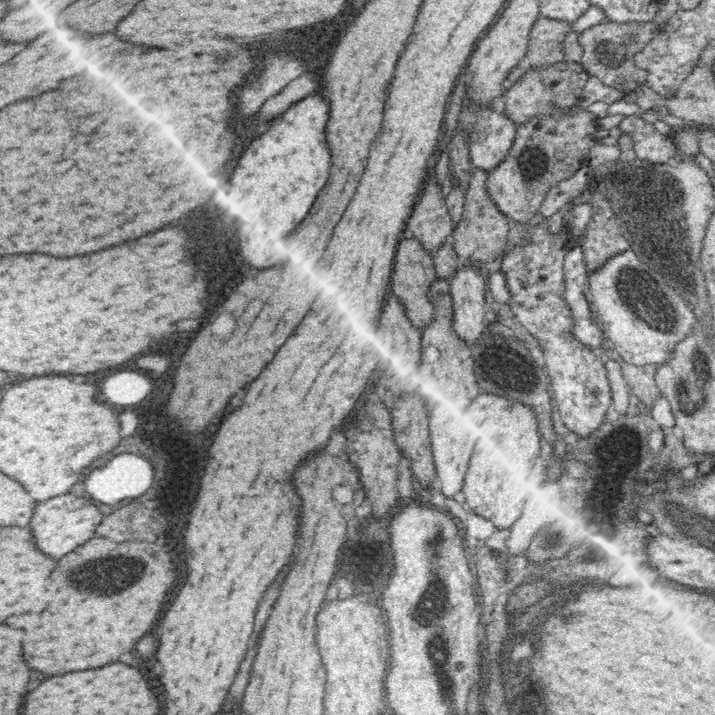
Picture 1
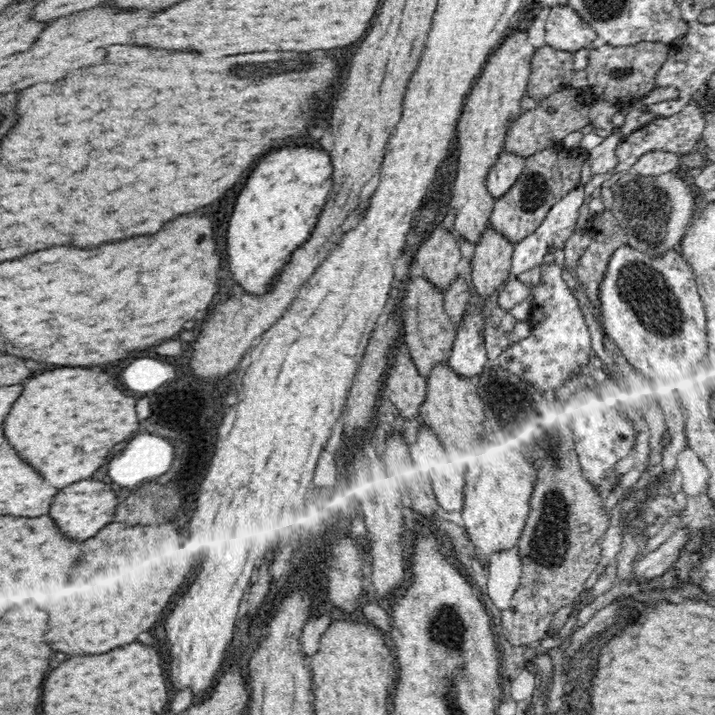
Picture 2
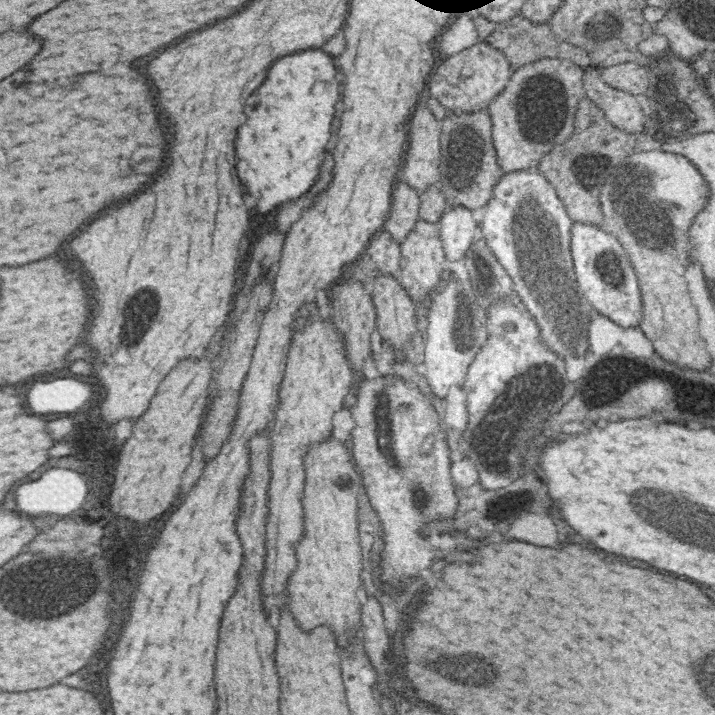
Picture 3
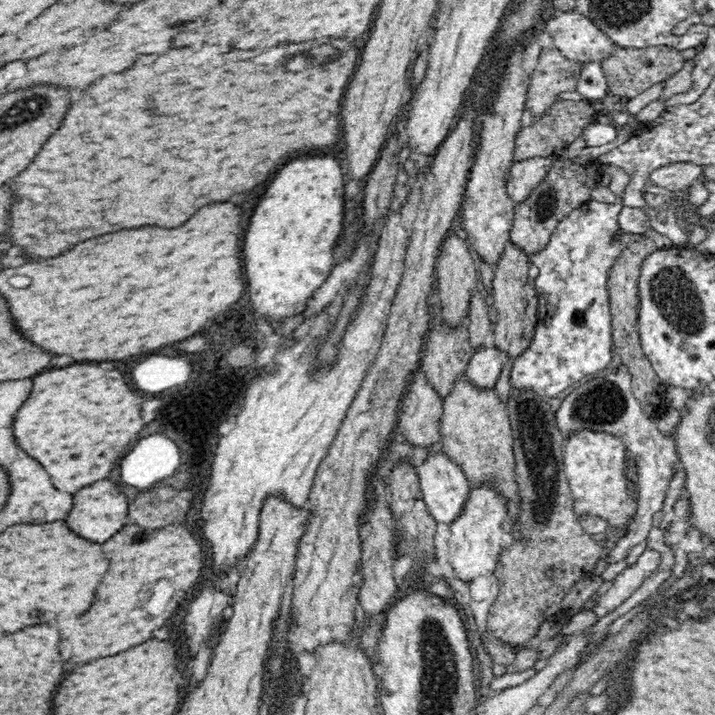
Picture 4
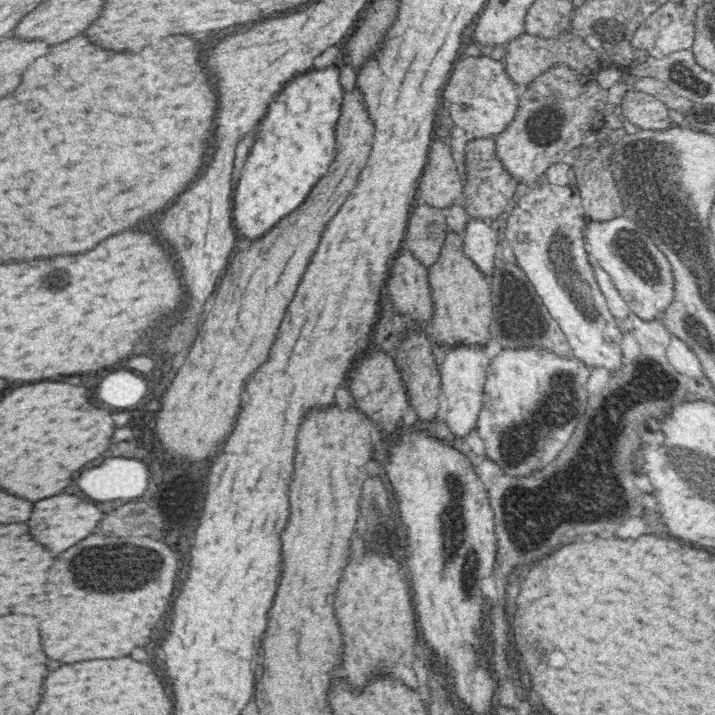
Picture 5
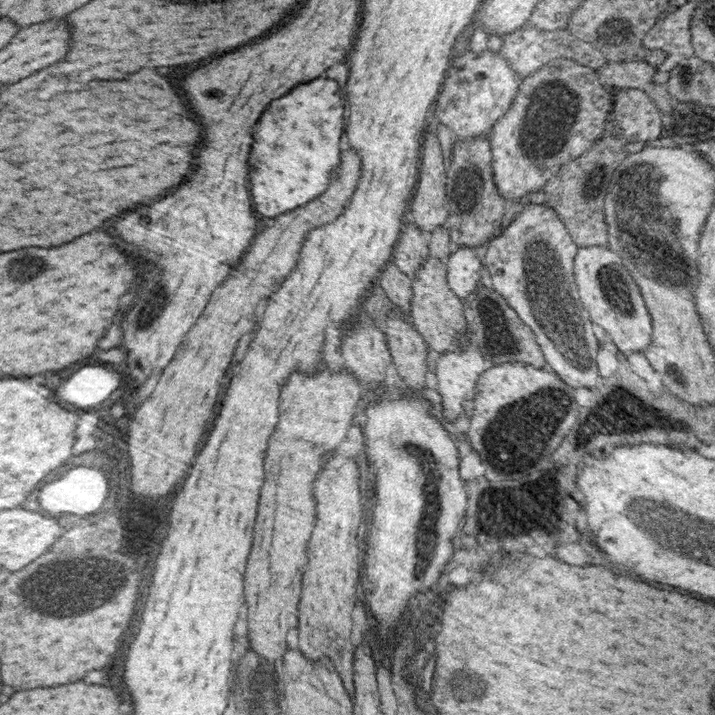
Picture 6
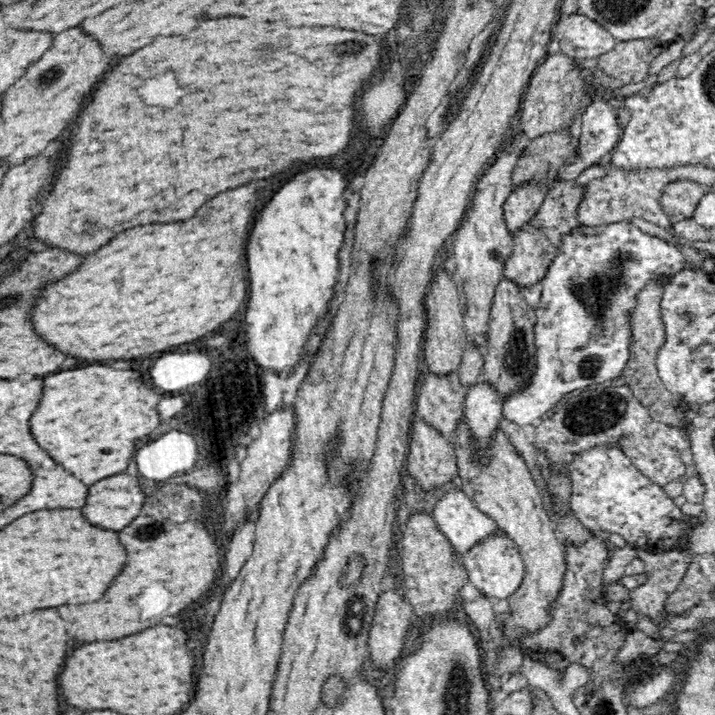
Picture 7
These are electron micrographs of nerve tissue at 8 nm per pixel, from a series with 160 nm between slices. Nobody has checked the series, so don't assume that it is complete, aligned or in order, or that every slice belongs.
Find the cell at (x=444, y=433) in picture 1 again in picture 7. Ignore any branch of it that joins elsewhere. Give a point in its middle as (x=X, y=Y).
(x=465, y=525)

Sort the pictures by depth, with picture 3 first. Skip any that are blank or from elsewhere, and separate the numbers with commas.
3, 6, 5, 1, 2, 4, 7

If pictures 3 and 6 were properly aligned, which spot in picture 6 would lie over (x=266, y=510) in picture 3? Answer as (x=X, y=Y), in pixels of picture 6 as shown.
(x=264, y=504)

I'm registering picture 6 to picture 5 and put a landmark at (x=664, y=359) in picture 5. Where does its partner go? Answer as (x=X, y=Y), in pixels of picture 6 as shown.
(x=646, y=415)

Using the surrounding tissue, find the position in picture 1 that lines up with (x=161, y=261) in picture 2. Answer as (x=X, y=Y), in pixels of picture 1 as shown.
(x=171, y=263)

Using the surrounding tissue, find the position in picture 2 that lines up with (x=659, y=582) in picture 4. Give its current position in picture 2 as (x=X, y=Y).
(x=670, y=586)

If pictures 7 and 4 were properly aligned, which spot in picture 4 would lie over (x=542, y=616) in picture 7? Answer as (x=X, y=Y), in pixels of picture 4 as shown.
(x=524, y=621)

